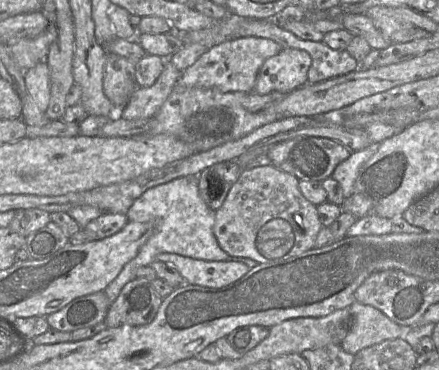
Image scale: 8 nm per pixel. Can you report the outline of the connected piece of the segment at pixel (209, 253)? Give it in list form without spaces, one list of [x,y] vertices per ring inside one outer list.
[[[181,177],[146,190],[129,208],[129,221],[152,225],[153,233],[141,246],[135,258],[129,261],[115,280],[103,291],[112,303],[122,288],[134,279],[135,271],[141,266],[150,266],[160,253],[174,253],[206,261],[238,261],[249,268],[258,263],[245,257],[234,257],[222,250],[213,233],[215,212],[202,199],[196,177]]]

